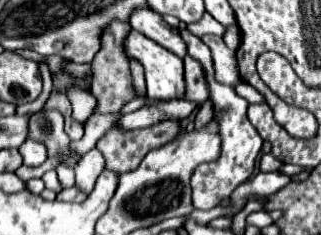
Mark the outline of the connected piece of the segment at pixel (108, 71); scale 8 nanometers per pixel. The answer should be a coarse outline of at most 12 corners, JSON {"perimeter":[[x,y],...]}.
{"perimeter":[[113,21],[93,59],[93,113],[117,113],[137,99],[123,41]]}

